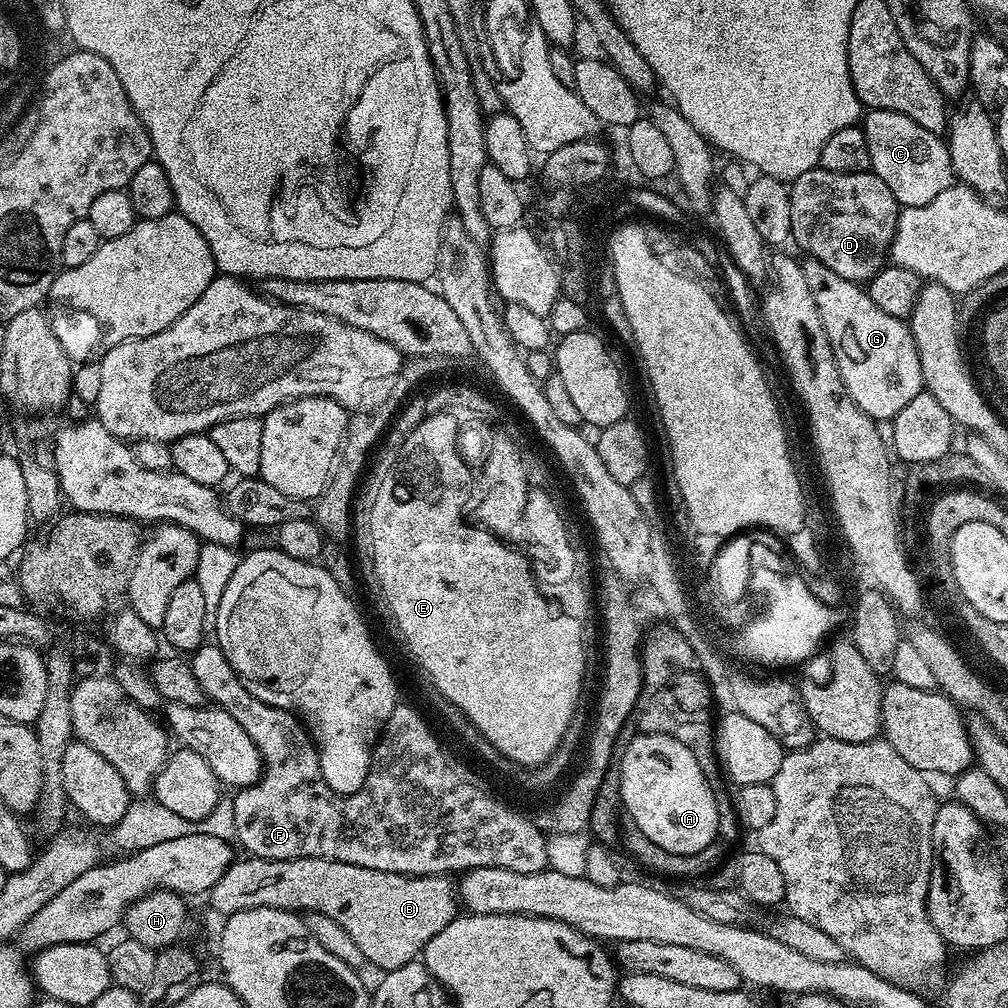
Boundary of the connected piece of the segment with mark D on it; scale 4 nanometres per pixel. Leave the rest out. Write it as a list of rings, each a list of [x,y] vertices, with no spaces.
[[[819,166],[806,170],[791,181],[791,239],[811,259],[822,262],[834,274],[847,280],[867,282],[885,267],[896,233],[901,205],[896,203],[890,186],[872,171],[838,174]]]

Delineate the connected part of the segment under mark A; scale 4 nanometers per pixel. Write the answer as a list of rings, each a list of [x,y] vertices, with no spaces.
[[[640,732],[624,744],[620,761],[620,802],[627,819],[674,858],[694,856],[717,843],[718,806],[698,758],[678,738]]]

